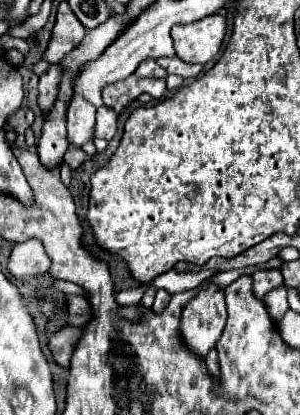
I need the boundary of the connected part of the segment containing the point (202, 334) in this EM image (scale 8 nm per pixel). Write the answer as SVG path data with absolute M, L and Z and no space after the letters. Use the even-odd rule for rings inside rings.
M208 283L182 309L182 339L194 353L206 357L206 353L216 347L216 341L220 339L224 325L224 289L214 283Z

